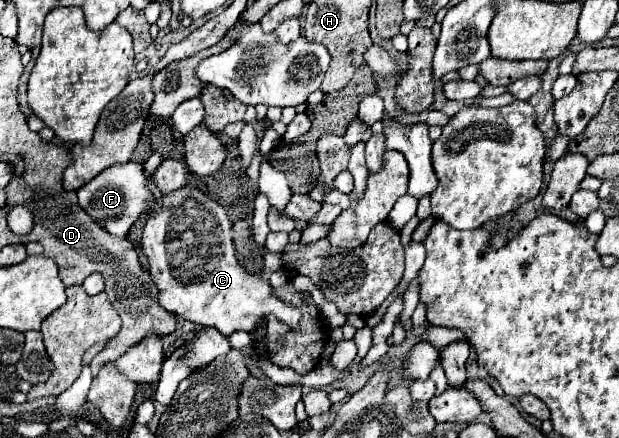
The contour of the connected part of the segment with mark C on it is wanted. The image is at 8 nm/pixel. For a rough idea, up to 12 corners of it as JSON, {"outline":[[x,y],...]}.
{"outline":[[162,195],[142,233],[160,307],[222,335],[302,307],[236,261],[226,209]]}

